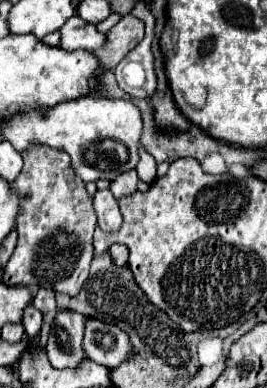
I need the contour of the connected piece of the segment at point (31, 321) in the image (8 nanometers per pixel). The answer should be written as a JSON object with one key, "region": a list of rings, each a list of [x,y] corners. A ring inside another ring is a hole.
{"region":[[[29,303],[29,305],[25,307],[23,321],[21,321],[21,325],[25,327],[25,333],[27,333],[29,339],[33,339],[33,337],[39,333],[39,329],[41,329],[41,321],[43,321],[41,313],[39,313],[39,311]]]}

